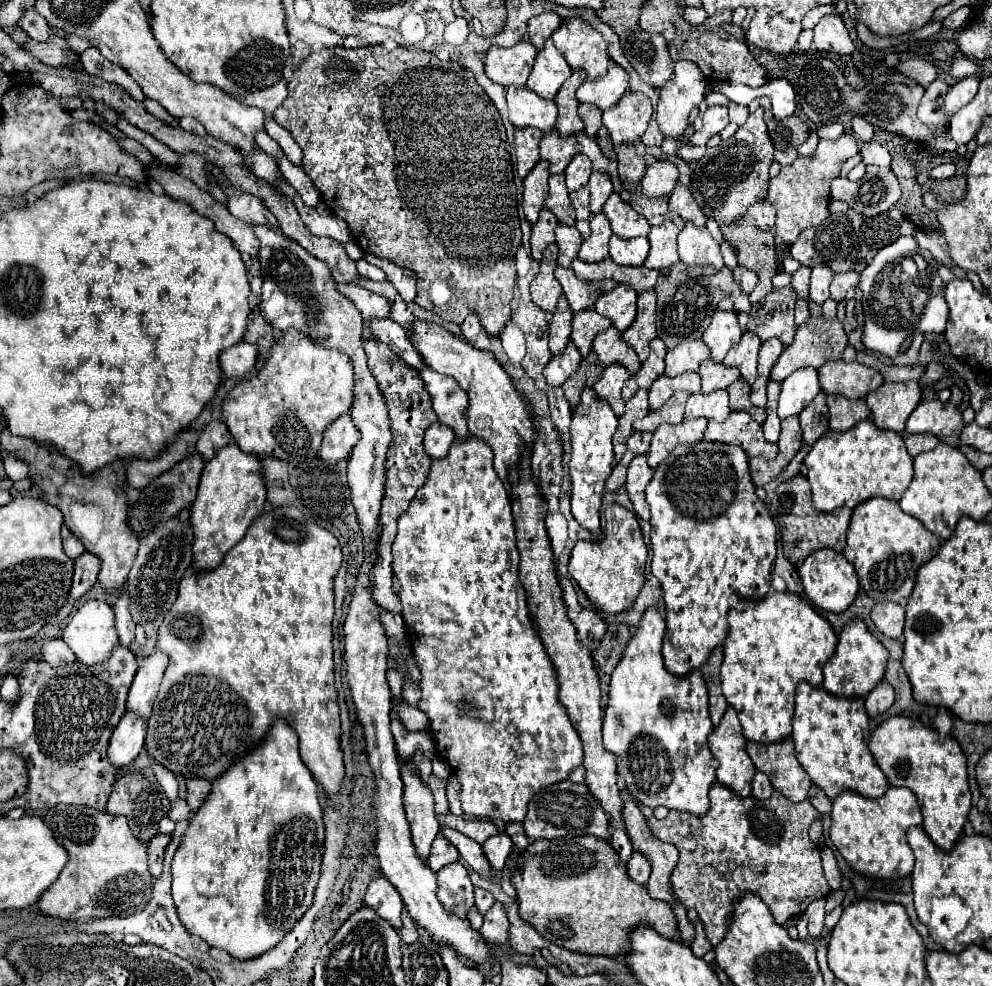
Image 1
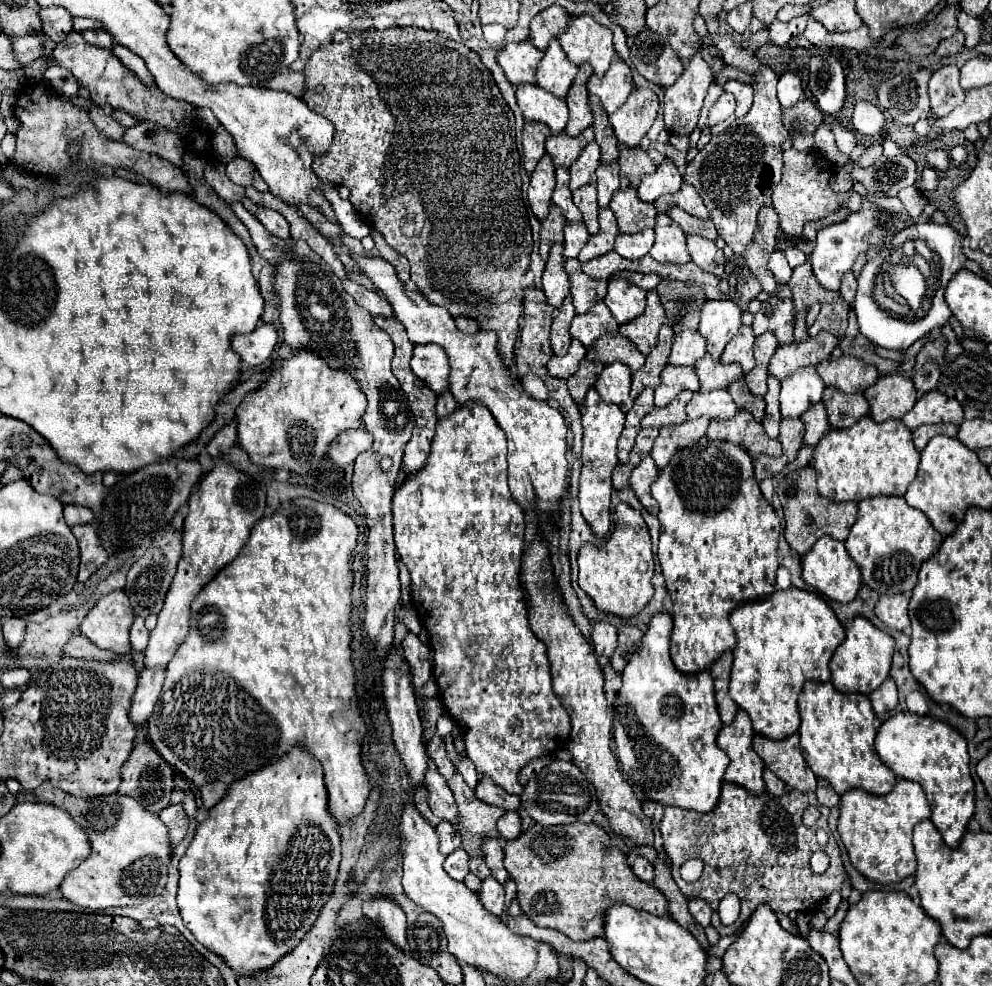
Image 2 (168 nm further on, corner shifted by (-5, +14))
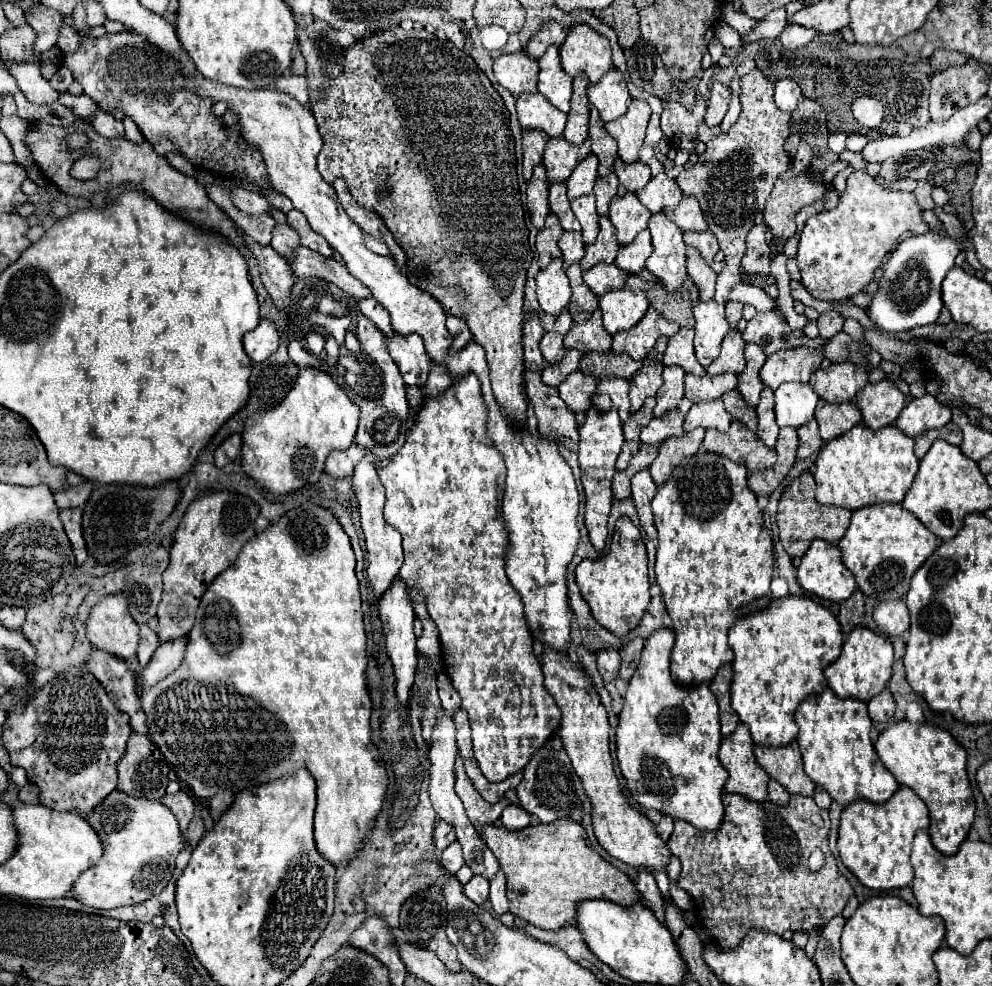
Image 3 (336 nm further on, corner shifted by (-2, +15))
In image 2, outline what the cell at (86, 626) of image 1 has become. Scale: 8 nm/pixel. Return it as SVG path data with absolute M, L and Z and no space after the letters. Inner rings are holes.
M124 591L102 595L80 623L80 633L86 635L96 647L108 649L118 655L130 653L128 631L134 621L134 611Z

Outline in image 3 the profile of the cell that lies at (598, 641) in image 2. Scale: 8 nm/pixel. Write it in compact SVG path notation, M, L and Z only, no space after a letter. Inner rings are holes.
M615 648L601 650L597 654L597 668L599 674L603 676L603 682L613 682L619 676L619 664L621 664L621 656Z

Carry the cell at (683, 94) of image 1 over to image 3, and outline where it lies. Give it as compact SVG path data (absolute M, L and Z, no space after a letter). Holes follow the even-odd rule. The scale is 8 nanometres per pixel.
M697 98L697 108L687 110L677 102L669 102L661 114L661 130L673 148L695 152L697 146L697 126L705 116L705 100Z

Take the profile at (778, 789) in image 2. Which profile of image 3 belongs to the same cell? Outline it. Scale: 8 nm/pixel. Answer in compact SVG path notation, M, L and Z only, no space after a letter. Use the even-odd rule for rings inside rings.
M769 780L769 800L771 802L775 802L779 806L785 806L785 804L789 804L789 798L791 798L789 792L779 782Z

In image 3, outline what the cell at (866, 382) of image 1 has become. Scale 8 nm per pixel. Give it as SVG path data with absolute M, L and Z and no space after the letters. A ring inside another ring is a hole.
M851 362L831 364L827 370L817 370L811 374L809 384L829 404L841 404L855 398L855 394L867 386L869 378L865 368Z

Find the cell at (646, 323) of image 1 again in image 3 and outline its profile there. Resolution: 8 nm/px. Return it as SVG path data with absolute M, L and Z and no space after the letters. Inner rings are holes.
M649 308L637 326L633 326L631 330L617 332L613 336L611 350L615 354L629 354L633 360L643 360L649 354L649 350L655 346L659 336L671 338L677 330L679 326L675 322L663 320L655 312L655 308Z

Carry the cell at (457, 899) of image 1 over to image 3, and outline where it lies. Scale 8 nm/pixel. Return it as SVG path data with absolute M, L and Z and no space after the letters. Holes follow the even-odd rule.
M455 840L453 844L449 844L443 852L441 852L441 864L451 872L455 874L465 862L463 862L463 854L461 854L461 844Z

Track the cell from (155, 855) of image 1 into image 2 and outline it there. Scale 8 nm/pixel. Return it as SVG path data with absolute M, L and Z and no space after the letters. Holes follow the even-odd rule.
M168 805L166 809L162 809L160 813L162 823L166 823L166 827L170 829L170 847L178 845L188 829L188 815L184 813L182 805Z

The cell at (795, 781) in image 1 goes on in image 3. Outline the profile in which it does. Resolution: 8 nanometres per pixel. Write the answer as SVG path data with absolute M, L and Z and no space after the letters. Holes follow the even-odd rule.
M797 742L789 746L771 748L771 746L755 746L755 758L767 770L767 774L777 780L789 794L813 796L815 784L803 770L803 760Z

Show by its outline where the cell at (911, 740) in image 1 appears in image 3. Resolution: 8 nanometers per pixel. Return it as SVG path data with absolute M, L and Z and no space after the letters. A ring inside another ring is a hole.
M901 720L879 734L875 752L901 786L909 786L915 794L919 794L921 800L925 800L931 814L929 836L933 840L933 846L941 854L953 856L959 850L961 842L967 838L967 832L975 818L975 802L967 780L967 754L963 746L947 730Z

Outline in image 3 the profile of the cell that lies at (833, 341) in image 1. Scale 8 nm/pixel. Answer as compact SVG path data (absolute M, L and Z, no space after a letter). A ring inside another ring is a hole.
M791 348L775 352L763 364L759 376L763 386L777 390L783 382L809 382L809 376L819 368L823 356L819 348Z

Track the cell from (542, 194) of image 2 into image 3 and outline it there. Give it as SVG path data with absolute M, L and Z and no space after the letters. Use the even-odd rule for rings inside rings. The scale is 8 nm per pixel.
M539 164L539 168L533 170L533 176L527 186L527 208L531 212L531 222L535 228L543 228L543 222L549 214L549 182L545 176L545 168Z

